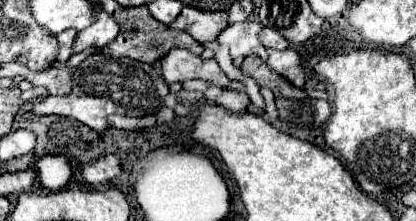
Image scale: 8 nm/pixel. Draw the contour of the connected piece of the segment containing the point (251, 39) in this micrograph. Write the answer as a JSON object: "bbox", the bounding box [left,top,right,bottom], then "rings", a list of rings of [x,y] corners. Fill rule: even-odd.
{"bbox":[217,20,267,60],"rings":[[[245,20],[245,22],[237,22],[227,26],[217,42],[219,44],[227,44],[231,48],[231,58],[237,56],[249,56],[249,54],[257,54],[259,58],[267,60],[267,50],[259,40],[261,34],[261,24],[257,20]]]}

